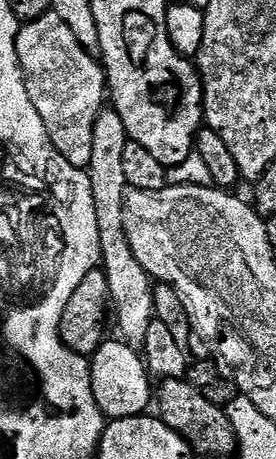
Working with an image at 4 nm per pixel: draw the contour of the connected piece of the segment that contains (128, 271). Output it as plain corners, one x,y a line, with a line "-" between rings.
112,107
101,109
94,123
94,151
90,155
86,172
94,195
94,215
98,215
100,260
106,279
110,283
114,317
115,320
117,317
120,323
119,336
129,345
140,347
143,346
146,333
150,331
150,323
154,319
152,307
154,281
144,270
142,263
138,263
138,259
134,257
134,251
130,249
130,239
126,237
124,197
130,186
126,183
123,154
129,139
126,123
122,123
122,115
118,115

